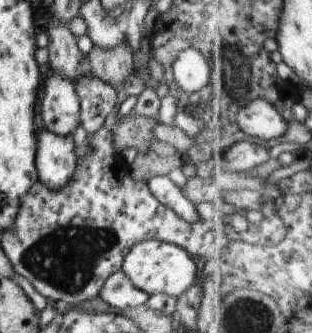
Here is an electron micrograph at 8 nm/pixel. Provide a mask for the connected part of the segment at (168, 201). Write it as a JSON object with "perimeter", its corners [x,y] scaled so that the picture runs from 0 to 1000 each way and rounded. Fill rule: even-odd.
{"perimeter":[[[554,526],[487,529],[468,550],[484,583],[532,622],[561,631],[606,670],[628,670],[651,655],[651,634],[587,589],[580,556],[558,544]]]}

